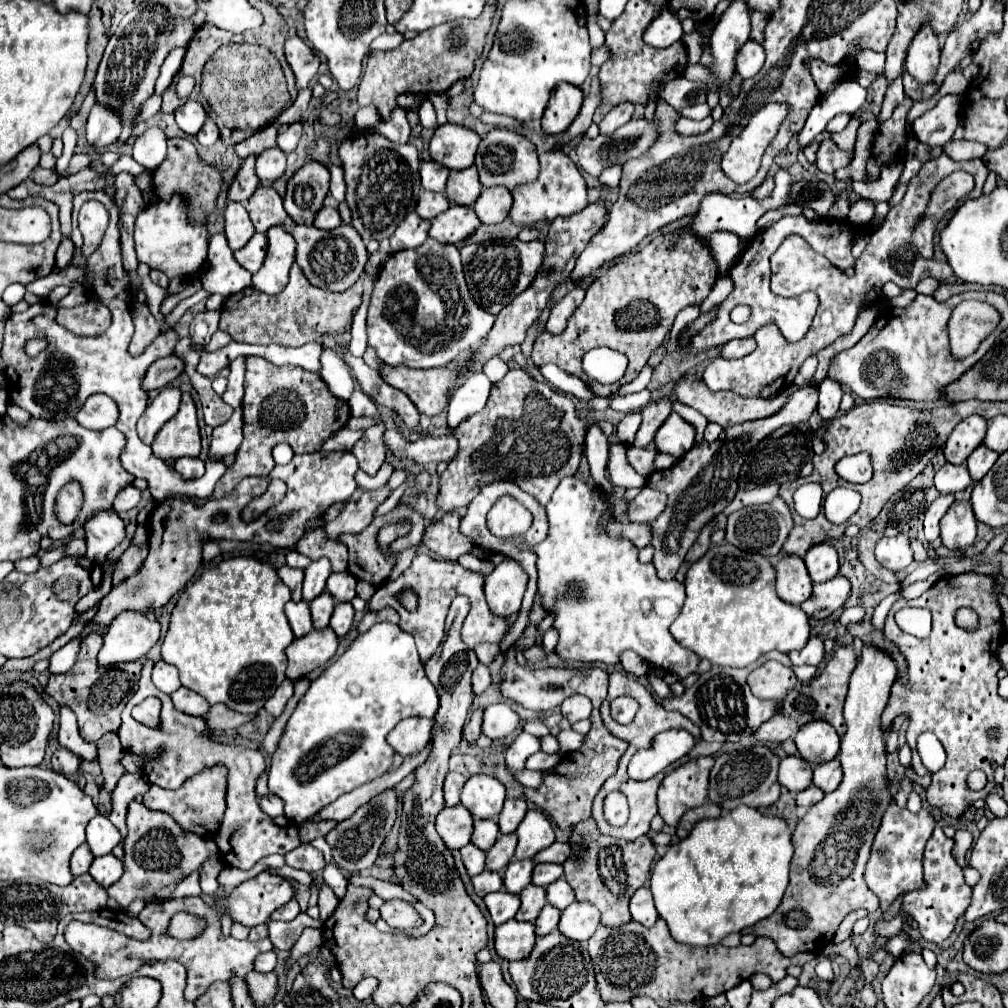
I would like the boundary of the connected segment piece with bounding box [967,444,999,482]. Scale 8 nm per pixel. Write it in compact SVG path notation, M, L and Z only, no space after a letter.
M981 444L981 446L977 446L973 452L971 452L971 456L967 458L967 468L969 468L969 474L971 474L971 478L975 480L975 482L979 482L989 470L991 470L991 466L995 464L995 460L997 460L997 452L993 452L993 450L989 450L985 444Z

